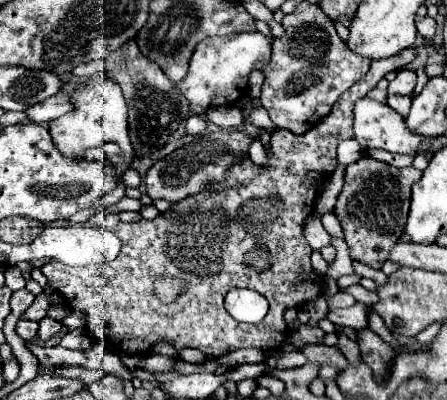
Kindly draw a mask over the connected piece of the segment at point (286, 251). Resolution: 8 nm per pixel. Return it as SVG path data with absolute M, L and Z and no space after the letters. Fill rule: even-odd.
M405 48L403 52L391 58L379 58L371 62L369 72L353 84L347 92L339 96L333 104L333 110L325 120L321 120L309 132L297 136L289 130L275 130L271 136L271 154L269 154L269 168L257 166L251 160L241 162L229 170L229 178L223 180L219 186L213 186L197 196L189 196L175 204L173 210L159 214L155 220L139 220L139 222L119 222L113 232L121 240L121 252L113 262L105 264L91 264L85 268L67 266L63 262L51 260L41 268L47 276L49 286L57 290L67 304L75 310L85 314L86 331L96 340L105 339L113 342L117 352L151 352L159 342L171 342L175 354L171 360L179 358L183 348L197 348L207 356L223 356L229 350L237 348L259 348L265 352L281 350L287 340L287 322L283 320L283 312L291 306L301 306L307 300L315 298L321 292L323 278L317 276L311 268L311 246L303 236L303 222L313 212L319 188L323 178L337 168L337 144L341 140L353 138L353 106L357 100L365 98L369 90L377 86L377 82L391 70L399 70L415 58L415 48ZM157 276L175 276L183 278L185 292L179 294L171 304L161 302L155 292L153 284ZM233 288L249 288L257 290L269 300L269 312L259 324L241 324L233 320L223 308L225 294Z

